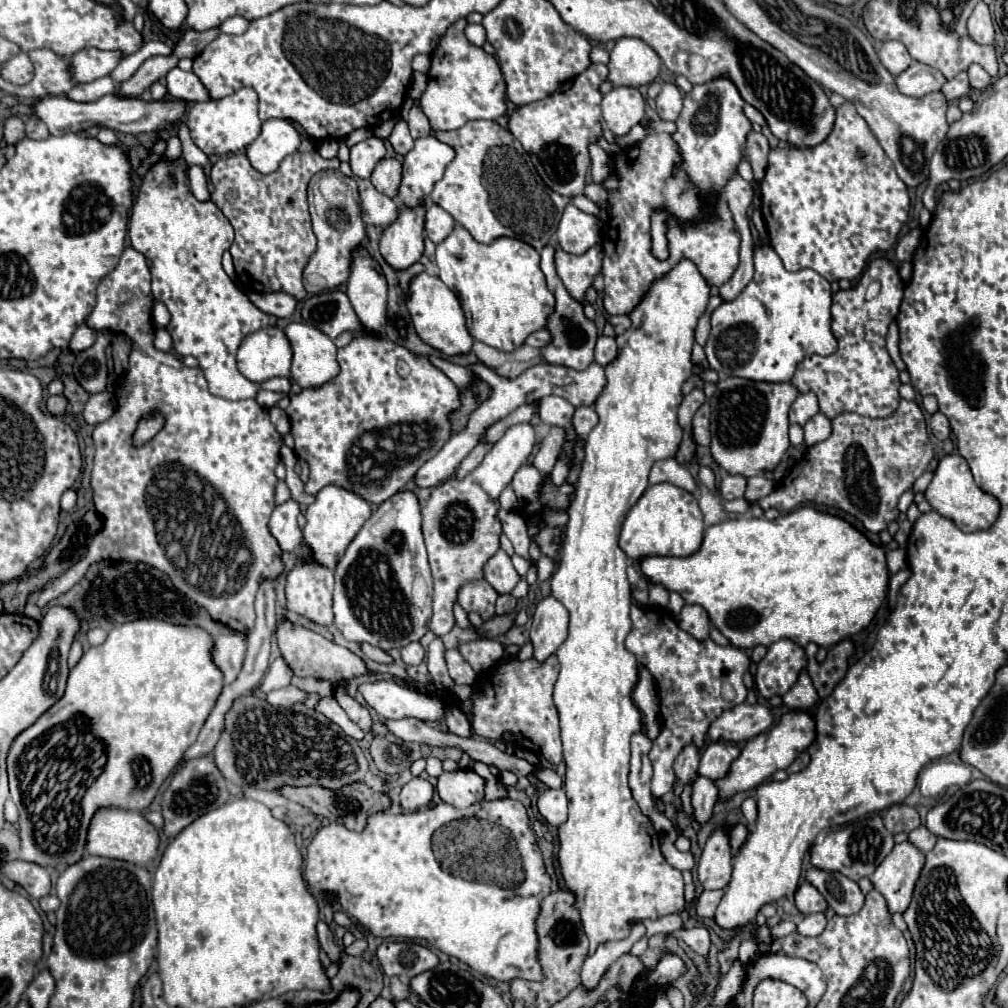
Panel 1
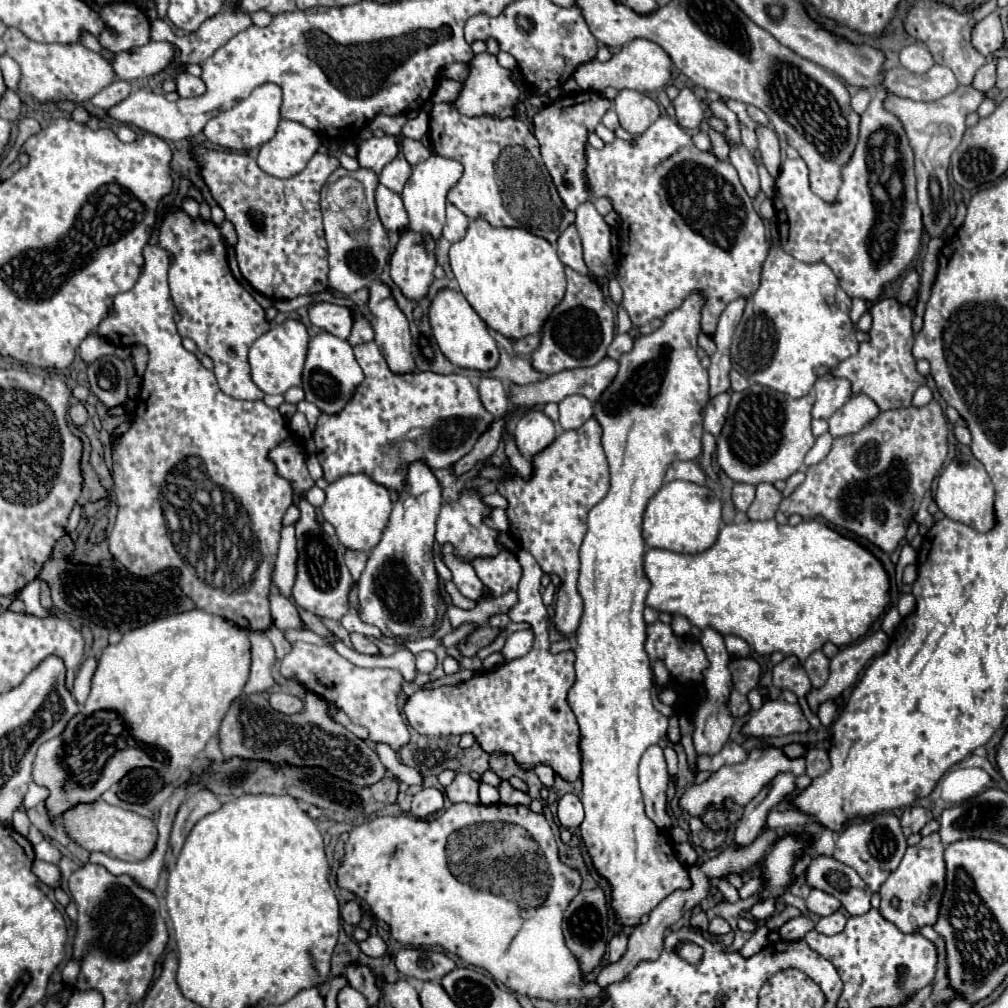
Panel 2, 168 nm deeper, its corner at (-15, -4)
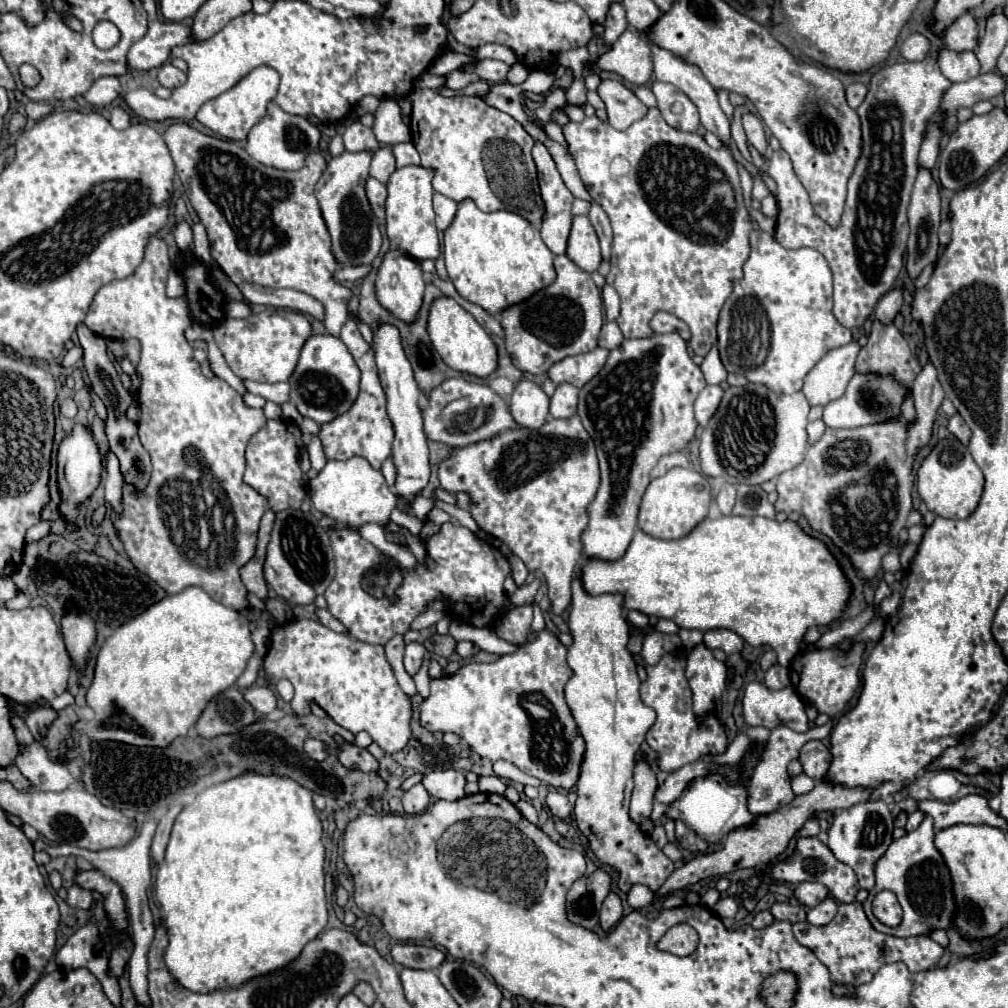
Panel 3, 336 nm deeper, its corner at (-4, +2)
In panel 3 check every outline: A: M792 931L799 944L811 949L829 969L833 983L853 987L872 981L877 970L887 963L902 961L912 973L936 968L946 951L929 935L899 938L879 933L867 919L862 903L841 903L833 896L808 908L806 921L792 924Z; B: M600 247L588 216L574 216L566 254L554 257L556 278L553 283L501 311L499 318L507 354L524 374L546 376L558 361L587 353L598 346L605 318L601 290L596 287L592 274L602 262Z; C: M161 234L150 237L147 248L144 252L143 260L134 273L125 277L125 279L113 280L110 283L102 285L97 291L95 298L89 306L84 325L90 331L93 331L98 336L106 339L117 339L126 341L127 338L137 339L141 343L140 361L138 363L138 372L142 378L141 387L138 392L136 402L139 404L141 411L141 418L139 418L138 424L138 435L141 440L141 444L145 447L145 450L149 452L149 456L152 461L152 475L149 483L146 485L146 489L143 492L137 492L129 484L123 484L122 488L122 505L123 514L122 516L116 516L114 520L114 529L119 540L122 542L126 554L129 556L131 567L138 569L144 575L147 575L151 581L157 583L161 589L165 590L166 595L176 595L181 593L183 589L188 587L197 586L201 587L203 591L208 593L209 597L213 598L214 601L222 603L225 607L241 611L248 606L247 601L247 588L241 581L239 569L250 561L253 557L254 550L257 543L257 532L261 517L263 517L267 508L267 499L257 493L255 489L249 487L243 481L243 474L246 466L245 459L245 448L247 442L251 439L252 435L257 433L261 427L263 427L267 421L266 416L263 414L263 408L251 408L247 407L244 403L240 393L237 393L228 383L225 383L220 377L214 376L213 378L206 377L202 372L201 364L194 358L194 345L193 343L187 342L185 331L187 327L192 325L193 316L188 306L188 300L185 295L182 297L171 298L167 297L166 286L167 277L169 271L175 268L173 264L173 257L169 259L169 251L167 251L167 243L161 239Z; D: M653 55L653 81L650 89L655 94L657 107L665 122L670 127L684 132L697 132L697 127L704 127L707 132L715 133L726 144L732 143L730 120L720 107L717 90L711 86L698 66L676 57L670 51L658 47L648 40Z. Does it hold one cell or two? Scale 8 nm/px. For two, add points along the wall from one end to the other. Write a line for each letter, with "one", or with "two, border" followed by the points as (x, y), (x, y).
A: two, border (838, 902), (836, 912), (825, 924), (815, 925), (806, 921)
B: two, border (566, 253), (578, 266), (591, 274)
C: one
D: two, border (653, 79), (674, 84), (695, 105), (698, 110), (700, 125)

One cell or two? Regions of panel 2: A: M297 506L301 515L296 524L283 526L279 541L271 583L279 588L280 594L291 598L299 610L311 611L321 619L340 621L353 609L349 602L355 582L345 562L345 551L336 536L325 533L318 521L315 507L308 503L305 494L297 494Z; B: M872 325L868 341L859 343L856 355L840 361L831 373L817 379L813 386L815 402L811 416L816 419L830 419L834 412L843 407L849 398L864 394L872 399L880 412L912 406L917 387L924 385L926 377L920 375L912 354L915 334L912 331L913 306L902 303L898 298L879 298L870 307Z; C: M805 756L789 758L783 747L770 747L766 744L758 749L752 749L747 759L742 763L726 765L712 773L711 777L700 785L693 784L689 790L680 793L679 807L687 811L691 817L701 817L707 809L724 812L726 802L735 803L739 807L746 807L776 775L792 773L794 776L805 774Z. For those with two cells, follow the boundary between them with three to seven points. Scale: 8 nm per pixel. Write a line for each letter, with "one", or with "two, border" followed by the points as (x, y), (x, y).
A: two, border (295, 524), (297, 558), (295, 581), (291, 588), (292, 598)
B: two, border (830, 373), (837, 377), (845, 378), (848, 381), (851, 396)
C: one

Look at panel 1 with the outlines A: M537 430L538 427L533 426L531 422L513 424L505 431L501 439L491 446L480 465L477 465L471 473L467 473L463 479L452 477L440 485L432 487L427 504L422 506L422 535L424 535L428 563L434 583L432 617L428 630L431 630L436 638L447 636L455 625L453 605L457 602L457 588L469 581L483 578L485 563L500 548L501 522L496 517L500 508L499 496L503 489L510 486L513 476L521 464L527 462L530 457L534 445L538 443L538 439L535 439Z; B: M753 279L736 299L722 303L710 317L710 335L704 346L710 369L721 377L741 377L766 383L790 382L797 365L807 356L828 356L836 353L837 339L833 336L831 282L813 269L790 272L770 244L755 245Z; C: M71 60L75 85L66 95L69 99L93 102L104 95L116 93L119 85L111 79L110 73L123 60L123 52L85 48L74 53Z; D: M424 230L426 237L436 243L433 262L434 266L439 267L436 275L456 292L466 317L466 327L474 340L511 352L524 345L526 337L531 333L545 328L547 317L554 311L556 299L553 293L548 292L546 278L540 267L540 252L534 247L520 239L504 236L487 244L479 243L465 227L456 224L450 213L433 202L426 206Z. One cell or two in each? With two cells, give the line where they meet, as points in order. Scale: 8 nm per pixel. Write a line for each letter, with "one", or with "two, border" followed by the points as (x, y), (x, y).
A: one
B: one
C: two, border (109, 76), (104, 75), (90, 81), (77, 82), (75, 84)
D: two, border (456, 224), (446, 237), (436, 244)

